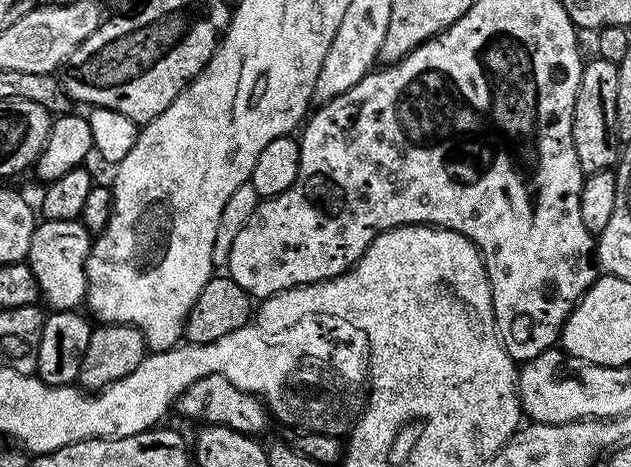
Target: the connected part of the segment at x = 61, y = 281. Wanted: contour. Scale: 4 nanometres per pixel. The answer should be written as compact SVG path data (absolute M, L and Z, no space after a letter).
M43 219L36 226L25 262L37 281L42 302L47 302L52 312L74 311L84 306L87 298L85 265L92 242L92 235L78 221Z

